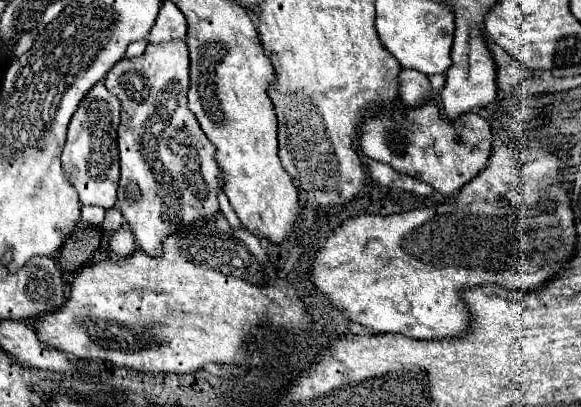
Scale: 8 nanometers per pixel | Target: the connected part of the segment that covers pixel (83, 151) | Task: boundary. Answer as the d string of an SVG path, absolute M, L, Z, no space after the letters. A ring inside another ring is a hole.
M99 82L95 84L85 100L79 104L67 130L67 144L61 154L63 170L71 176L81 204L95 204L113 208L117 200L119 182L119 150L117 150L117 128L119 128L119 100Z

